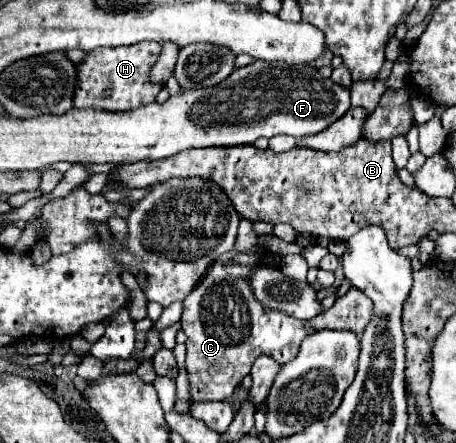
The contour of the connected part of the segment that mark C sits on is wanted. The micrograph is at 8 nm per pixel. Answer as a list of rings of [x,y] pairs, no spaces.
[[[217,259],[183,301],[191,399],[225,401],[233,395],[239,381],[249,375],[251,365],[259,355],[269,355],[283,365],[297,355],[299,339],[303,339],[303,335],[319,329],[351,329],[355,335],[361,335],[363,327],[371,321],[371,299],[355,287],[341,295],[331,309],[309,321],[299,321],[283,311],[267,309],[255,299],[249,285],[249,277],[257,267],[269,265],[265,261],[257,265],[241,265],[231,259]]]

